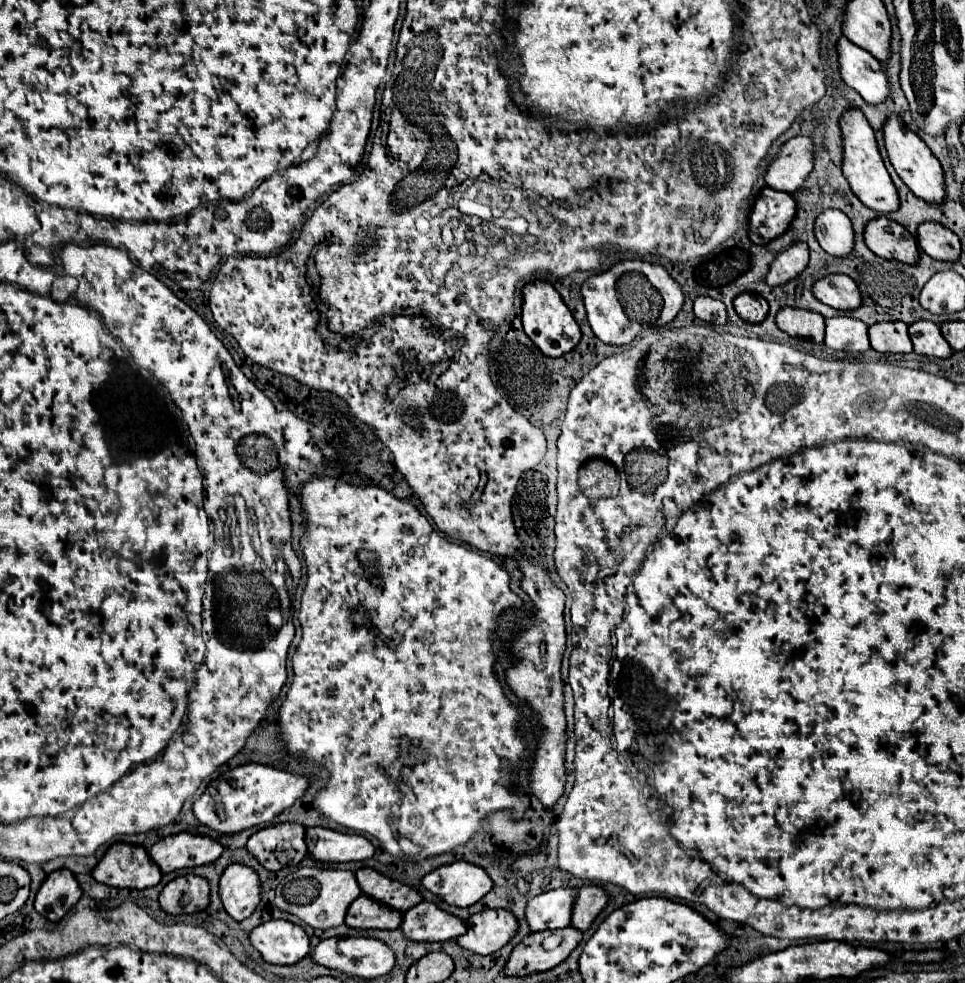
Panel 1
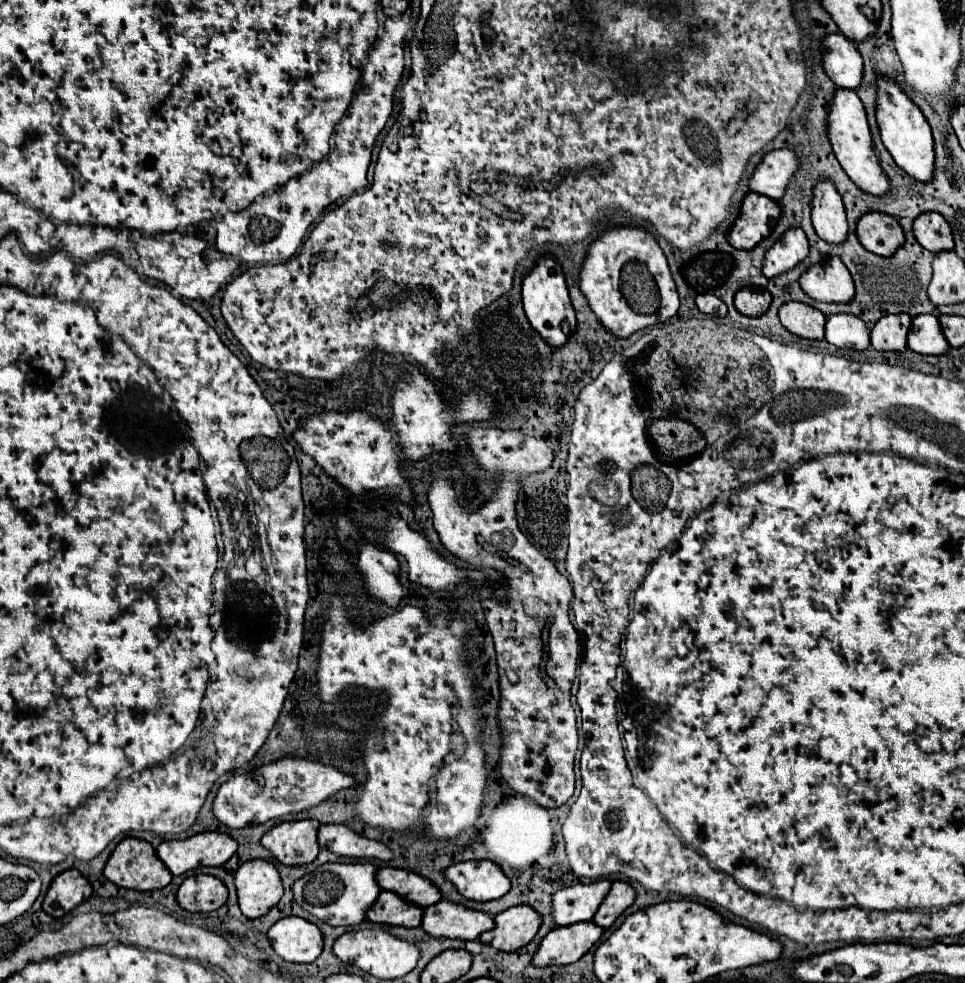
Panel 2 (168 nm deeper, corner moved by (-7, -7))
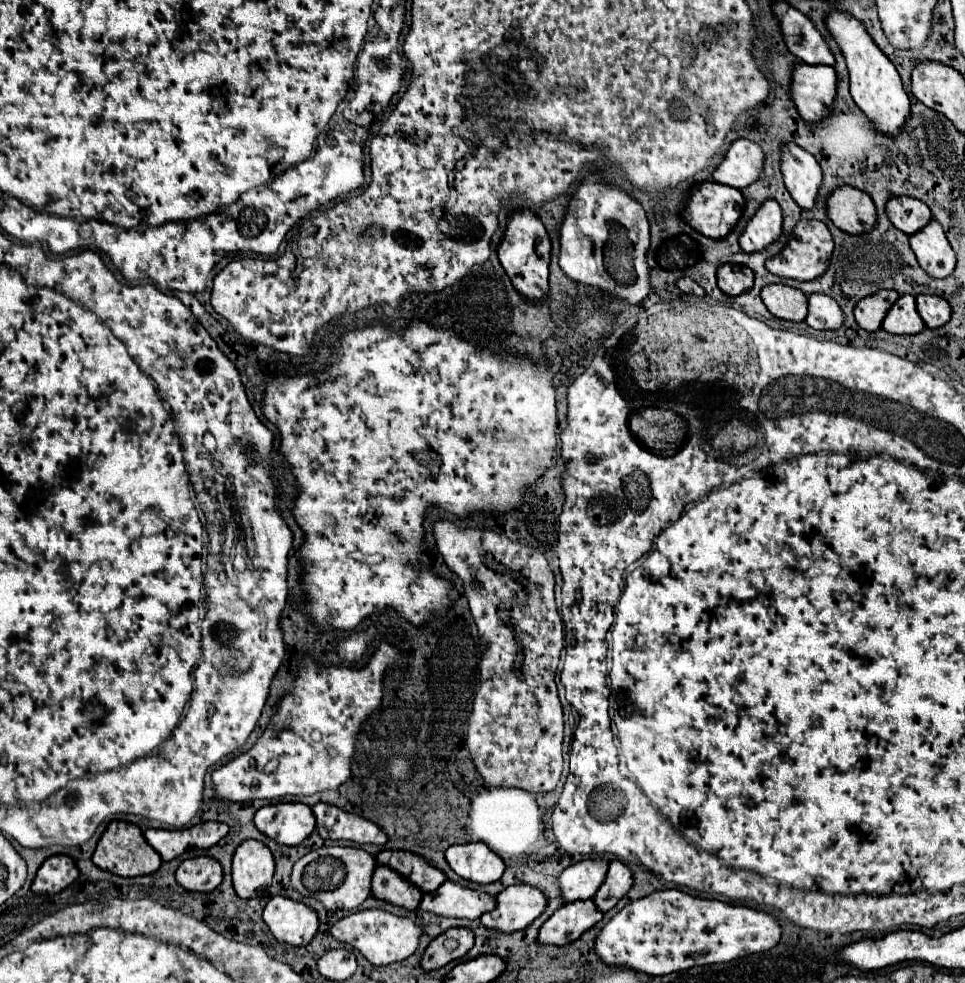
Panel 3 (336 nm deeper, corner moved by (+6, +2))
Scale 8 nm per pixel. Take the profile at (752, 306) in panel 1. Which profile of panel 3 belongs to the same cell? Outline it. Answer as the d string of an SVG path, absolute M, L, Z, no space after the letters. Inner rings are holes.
M723 264L717 270L717 282L723 294L739 296L745 290L753 288L753 272L747 266L735 266L735 264Z

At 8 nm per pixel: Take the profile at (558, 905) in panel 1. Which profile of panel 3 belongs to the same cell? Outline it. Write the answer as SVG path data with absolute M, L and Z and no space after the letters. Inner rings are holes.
M581 860L559 874L563 902L589 900L595 896L607 874L607 860Z

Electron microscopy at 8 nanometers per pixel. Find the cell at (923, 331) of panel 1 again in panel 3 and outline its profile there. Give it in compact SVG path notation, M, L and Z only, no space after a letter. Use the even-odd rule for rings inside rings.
M899 296L899 300L893 304L893 308L887 312L883 320L883 330L899 336L911 336L925 330L925 322L921 320L915 308L915 296Z

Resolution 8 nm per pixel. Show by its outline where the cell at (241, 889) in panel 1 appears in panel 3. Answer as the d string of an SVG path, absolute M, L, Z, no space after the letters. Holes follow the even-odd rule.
M247 840L233 854L233 888L239 898L259 898L273 880L273 856L263 842Z

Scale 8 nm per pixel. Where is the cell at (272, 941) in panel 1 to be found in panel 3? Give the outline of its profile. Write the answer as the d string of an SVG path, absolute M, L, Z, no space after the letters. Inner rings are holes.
M273 896L267 902L263 920L277 942L291 946L307 946L319 928L315 910L285 896Z

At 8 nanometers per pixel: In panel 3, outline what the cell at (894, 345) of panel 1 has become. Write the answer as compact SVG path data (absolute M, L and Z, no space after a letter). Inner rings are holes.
M881 290L869 298L863 298L861 302L857 302L857 308L855 308L857 324L867 332L881 330L885 312L889 312L889 306L893 306L893 302L897 298L899 298L899 294L893 290Z

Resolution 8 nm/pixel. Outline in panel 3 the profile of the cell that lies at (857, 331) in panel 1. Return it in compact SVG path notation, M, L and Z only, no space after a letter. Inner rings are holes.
M811 294L805 322L815 330L839 330L843 326L843 310L831 296Z

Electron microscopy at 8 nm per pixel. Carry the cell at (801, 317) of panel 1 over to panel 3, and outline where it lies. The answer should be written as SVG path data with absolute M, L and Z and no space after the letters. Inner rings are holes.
M771 284L761 290L761 298L767 306L767 310L783 320L791 322L803 322L807 314L807 296L791 286L785 284Z

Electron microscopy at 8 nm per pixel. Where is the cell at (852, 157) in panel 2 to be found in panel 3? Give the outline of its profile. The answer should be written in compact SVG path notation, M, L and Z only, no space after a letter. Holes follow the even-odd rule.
M797 66L793 70L791 96L805 122L823 122L829 114L833 114L837 100L835 70L831 66Z

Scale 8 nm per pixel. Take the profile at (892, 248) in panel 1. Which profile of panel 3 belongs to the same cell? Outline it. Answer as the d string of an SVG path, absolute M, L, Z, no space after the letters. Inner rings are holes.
M849 186L829 196L827 214L831 222L847 234L863 234L877 226L877 210L871 196Z

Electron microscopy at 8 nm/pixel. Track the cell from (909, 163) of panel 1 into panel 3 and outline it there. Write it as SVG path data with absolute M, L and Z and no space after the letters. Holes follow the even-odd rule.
M831 12L827 18L827 28L837 40L839 48L843 50L843 56L847 60L849 76L851 76L851 96L855 104L863 110L863 114L869 118L871 126L889 136L895 138L901 132L901 126L905 126L909 114L911 114L911 102L907 92L903 90L903 82L891 64L891 60L875 46L875 42L865 32L863 24L855 20L853 16L845 12Z

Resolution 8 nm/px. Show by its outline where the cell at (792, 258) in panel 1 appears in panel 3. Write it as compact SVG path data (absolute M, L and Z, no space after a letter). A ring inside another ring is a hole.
M765 200L757 214L749 220L739 244L745 252L765 250L783 234L783 214L775 200Z

